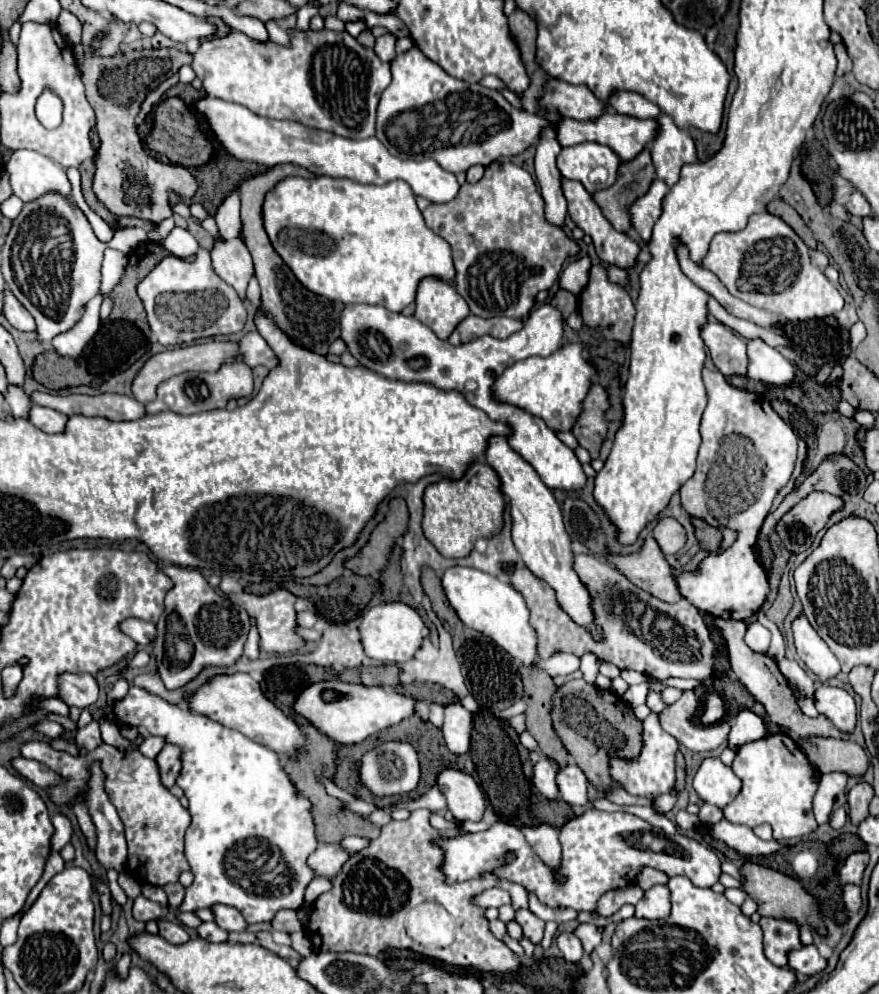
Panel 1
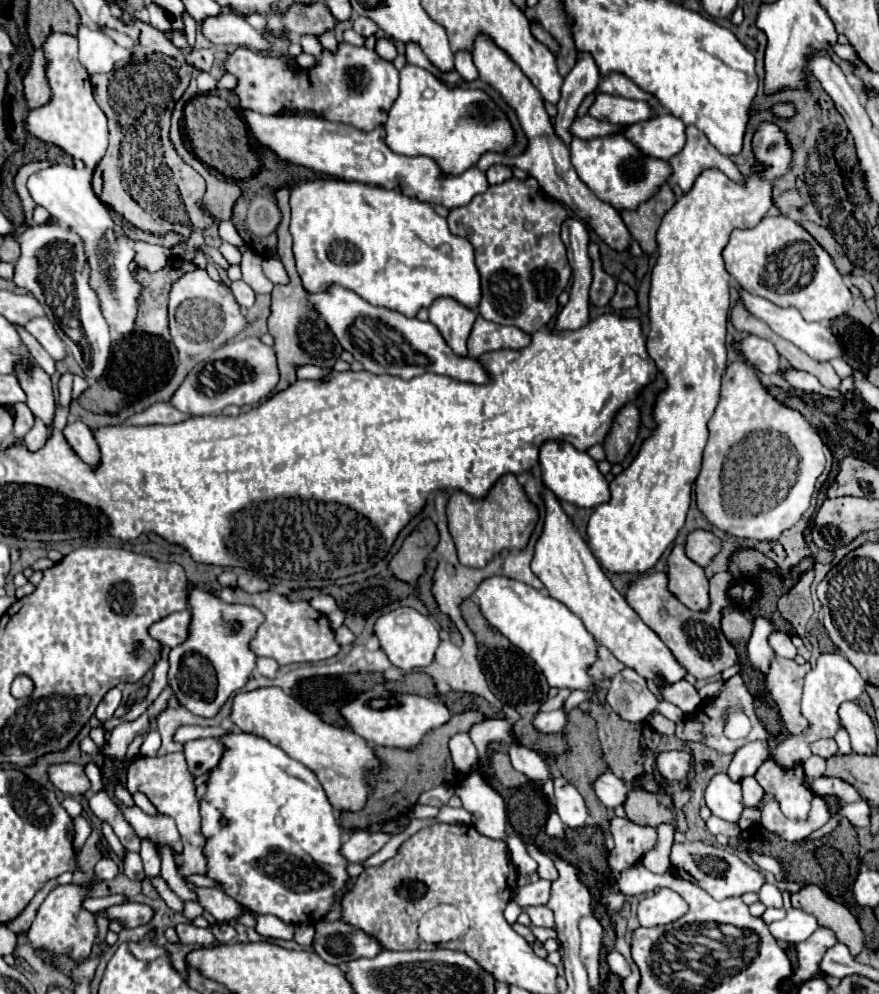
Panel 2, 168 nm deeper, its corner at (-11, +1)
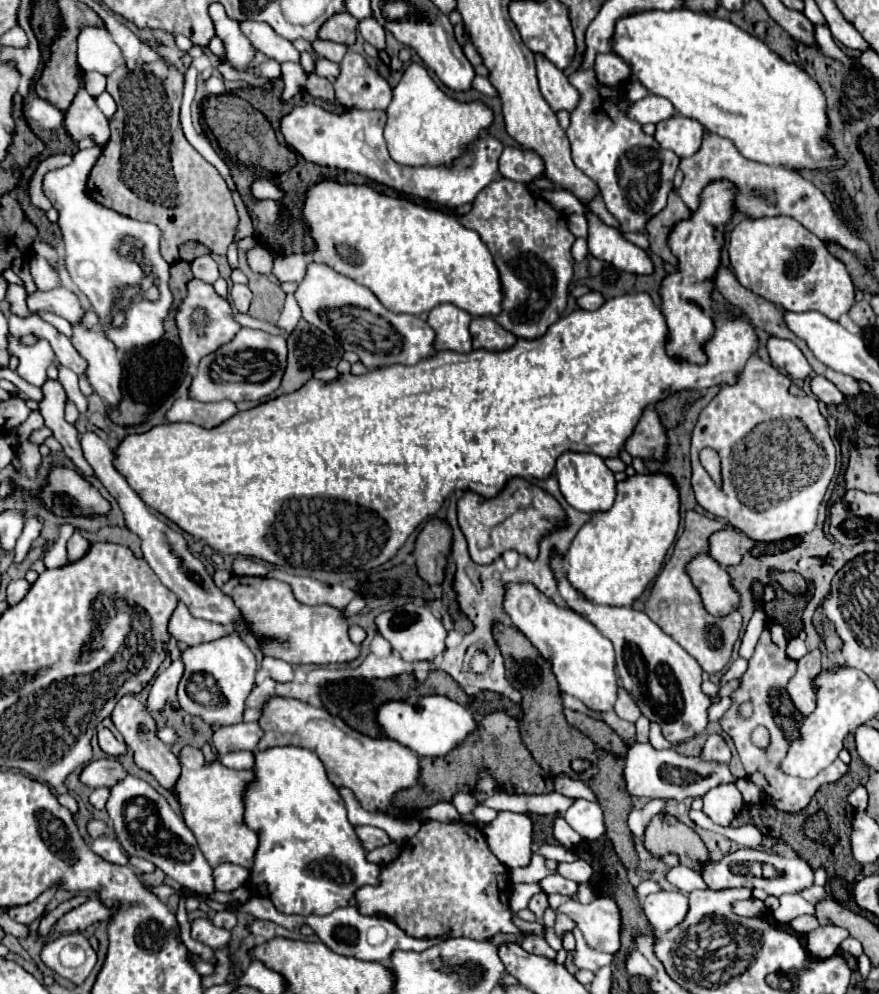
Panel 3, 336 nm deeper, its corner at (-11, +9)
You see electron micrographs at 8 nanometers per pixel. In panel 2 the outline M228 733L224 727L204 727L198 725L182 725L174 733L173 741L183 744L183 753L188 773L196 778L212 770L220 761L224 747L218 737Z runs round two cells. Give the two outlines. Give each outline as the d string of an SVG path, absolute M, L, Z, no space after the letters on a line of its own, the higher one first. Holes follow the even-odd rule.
M182 725L178 727L174 733L173 741L183 744L191 742L191 740L199 740L199 738L220 737L228 733L228 729L224 727L204 727L198 725Z
M218 737L199 738L183 745L183 753L188 767L188 773L196 778L212 770L220 761L224 747L220 745Z

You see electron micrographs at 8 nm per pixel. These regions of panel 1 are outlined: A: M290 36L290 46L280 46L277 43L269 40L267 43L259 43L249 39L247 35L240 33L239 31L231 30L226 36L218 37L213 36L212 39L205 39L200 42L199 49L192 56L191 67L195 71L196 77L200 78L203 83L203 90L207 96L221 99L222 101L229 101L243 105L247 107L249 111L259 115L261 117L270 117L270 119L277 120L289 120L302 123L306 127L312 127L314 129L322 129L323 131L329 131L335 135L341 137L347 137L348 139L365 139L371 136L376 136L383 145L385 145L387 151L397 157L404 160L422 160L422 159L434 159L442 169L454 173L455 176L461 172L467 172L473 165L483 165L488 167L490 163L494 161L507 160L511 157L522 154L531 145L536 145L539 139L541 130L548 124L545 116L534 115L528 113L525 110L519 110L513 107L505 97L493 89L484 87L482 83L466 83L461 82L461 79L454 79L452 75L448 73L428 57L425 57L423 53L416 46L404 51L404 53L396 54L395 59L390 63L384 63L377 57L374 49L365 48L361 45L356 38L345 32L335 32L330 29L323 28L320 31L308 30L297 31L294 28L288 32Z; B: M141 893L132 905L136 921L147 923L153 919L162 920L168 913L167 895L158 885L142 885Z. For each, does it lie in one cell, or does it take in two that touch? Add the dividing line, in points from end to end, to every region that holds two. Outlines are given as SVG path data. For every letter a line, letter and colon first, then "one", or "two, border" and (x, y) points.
A: two, border (390, 63), (391, 79), (380, 93), (375, 109), (376, 135)
B: two, border (141, 894), (154, 901), (166, 906)

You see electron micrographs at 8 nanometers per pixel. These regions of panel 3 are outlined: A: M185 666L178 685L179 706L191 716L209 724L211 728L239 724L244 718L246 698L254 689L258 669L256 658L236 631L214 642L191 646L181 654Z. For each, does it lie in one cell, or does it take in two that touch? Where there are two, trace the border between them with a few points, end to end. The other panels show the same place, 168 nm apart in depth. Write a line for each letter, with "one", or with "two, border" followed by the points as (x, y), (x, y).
A: one

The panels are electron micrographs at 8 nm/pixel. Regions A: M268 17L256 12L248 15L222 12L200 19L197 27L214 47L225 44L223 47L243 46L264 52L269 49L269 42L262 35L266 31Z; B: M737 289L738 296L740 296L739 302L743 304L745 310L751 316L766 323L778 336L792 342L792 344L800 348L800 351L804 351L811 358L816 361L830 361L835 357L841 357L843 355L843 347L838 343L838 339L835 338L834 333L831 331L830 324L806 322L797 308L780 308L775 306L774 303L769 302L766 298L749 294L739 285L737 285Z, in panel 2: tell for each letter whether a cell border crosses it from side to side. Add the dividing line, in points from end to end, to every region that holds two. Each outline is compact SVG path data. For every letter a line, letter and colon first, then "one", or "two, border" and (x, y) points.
A: two, border (240, 16), (251, 25), (261, 33)
B: one

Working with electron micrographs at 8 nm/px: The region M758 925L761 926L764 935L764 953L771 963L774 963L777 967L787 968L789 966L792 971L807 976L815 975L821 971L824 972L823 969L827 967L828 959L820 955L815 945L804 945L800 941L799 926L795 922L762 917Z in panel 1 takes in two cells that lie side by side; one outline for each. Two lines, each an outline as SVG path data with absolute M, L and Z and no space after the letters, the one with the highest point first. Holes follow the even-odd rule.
M762 917L760 923L764 935L764 953L777 967L788 967L789 952L806 947L799 937L799 926L792 921Z
M813 944L806 945L802 949L789 952L788 966L792 971L810 976L824 972L828 959L820 955Z

